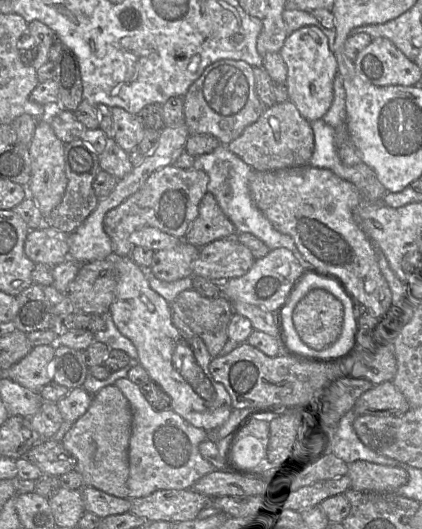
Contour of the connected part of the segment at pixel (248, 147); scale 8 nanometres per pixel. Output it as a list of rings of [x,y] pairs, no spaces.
[[[288,100],[266,107],[256,122],[247,126],[227,148],[254,171],[273,171],[308,165],[314,151],[311,124]]]

